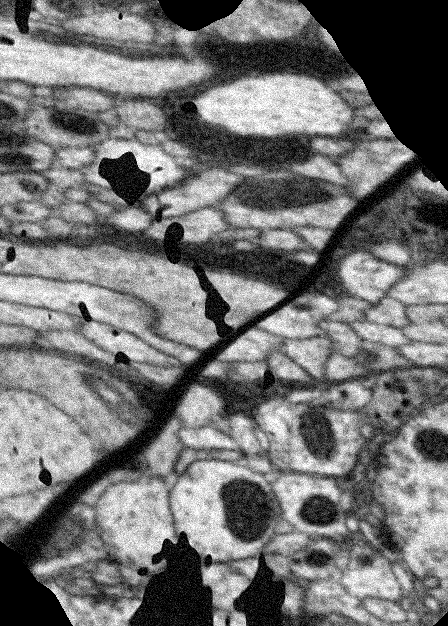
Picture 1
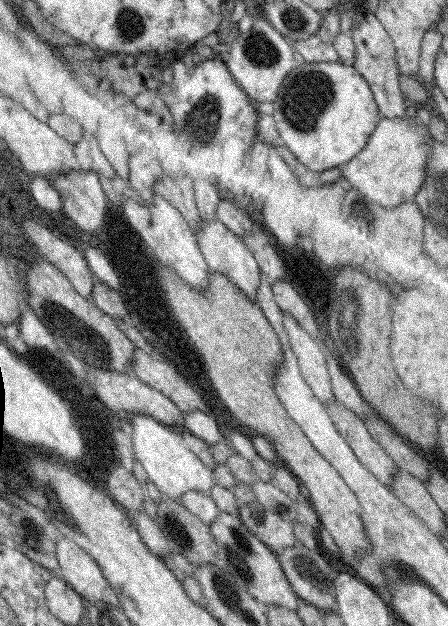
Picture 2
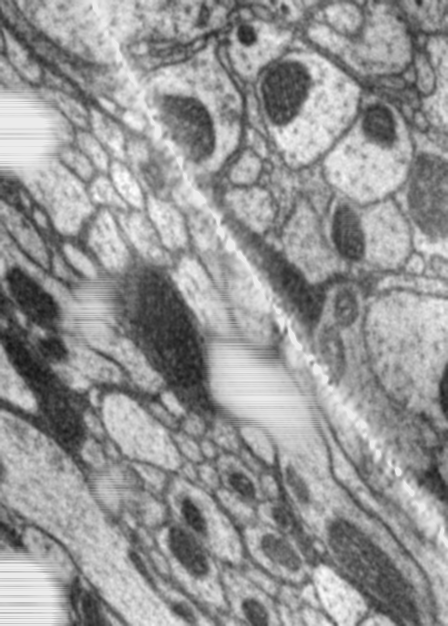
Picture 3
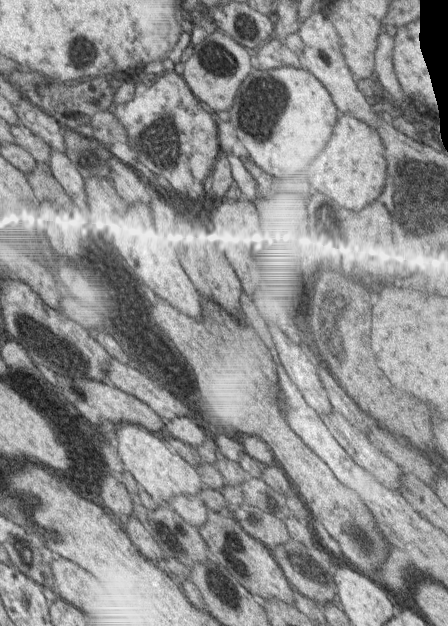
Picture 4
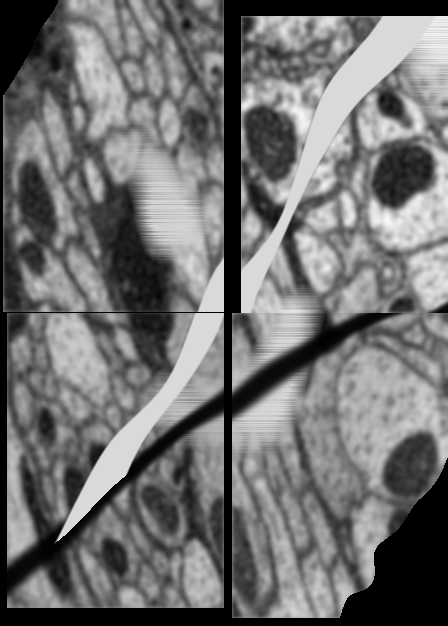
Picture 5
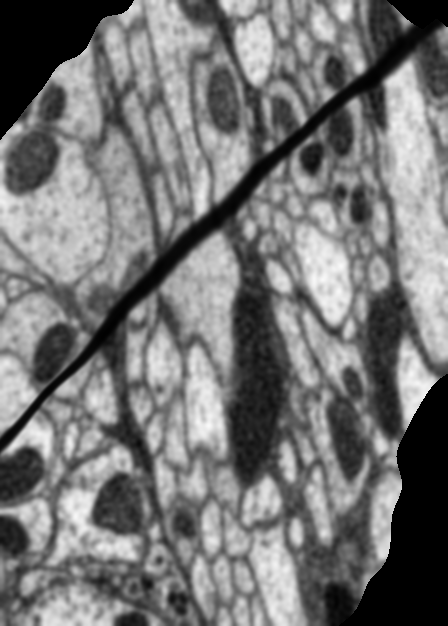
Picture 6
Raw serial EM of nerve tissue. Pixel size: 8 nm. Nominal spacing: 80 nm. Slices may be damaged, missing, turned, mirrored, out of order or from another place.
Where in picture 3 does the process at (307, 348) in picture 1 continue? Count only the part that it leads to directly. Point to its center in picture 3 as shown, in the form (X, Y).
(202, 242)

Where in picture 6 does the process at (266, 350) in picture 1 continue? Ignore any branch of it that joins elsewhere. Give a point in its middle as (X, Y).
(162, 375)

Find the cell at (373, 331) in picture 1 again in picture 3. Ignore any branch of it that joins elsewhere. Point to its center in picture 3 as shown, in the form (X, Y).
(122, 179)

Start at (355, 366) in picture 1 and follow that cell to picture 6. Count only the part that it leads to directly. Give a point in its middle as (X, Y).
(165, 492)

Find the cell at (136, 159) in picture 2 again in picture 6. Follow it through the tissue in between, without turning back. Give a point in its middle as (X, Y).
(194, 489)

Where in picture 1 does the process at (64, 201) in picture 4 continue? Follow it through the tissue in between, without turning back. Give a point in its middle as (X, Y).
(389, 312)

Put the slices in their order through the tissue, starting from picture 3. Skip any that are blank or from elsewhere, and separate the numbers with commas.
3, 5, 6, 4, 2, 1

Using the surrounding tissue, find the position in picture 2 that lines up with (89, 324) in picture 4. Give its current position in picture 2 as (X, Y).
(107, 305)

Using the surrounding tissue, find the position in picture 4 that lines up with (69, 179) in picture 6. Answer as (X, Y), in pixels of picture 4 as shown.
(435, 384)

